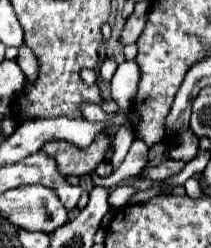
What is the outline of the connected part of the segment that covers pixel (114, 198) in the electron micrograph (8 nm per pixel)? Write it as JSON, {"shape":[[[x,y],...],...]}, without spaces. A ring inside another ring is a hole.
{"shape":[[[132,185],[117,187],[108,198],[109,205],[115,209],[123,208],[136,192]]]}

